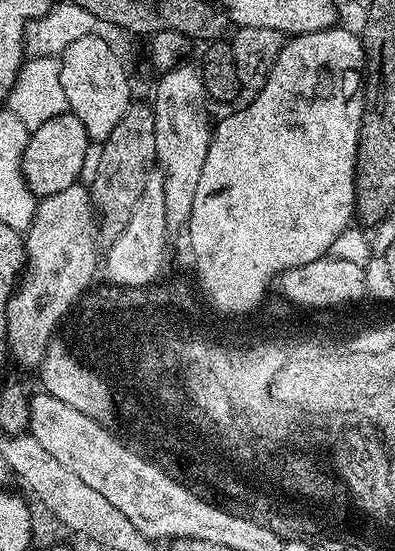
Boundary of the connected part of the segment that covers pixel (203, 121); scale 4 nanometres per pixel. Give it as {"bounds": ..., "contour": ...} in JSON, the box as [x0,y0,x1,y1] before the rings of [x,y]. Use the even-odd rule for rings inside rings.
{"bounds":[155,64,213,230],"contour":[[[194,64],[181,65],[166,70],[155,85],[155,160],[161,170],[165,191],[165,223],[168,230],[186,230],[189,215],[193,211],[193,198],[201,170],[205,167],[205,155],[209,155],[213,117],[207,114],[209,98],[198,68]]]}

